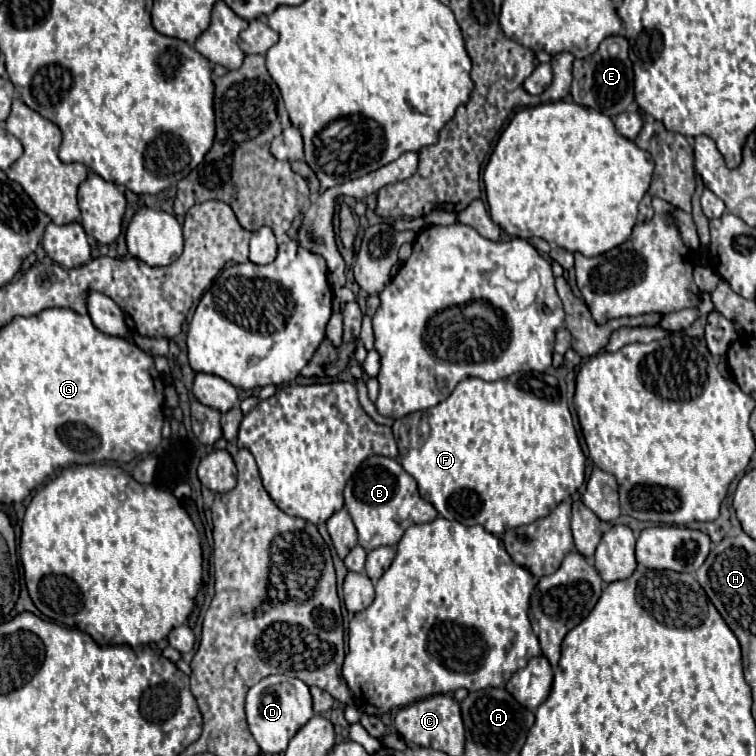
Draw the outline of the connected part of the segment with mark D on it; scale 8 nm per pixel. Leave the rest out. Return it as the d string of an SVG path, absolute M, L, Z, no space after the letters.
M270 675L256 683L246 695L246 717L248 727L256 743L264 753L282 753L294 733L312 719L312 697L308 685L300 679L286 675Z

